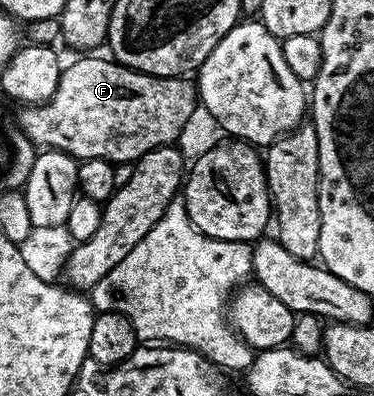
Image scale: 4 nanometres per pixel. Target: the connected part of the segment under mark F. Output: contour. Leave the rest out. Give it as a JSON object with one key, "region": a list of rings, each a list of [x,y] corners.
{"region":[[[77,57],[73,64],[66,66],[62,70],[59,77],[59,85],[55,89],[55,93],[51,93],[51,97],[46,103],[38,103],[36,105],[25,105],[20,108],[19,122],[23,133],[38,148],[52,149],[54,151],[65,151],[72,155],[74,159],[80,161],[82,159],[107,159],[110,163],[116,165],[118,163],[134,164],[137,160],[142,159],[147,153],[151,153],[151,149],[159,149],[176,144],[180,131],[187,123],[187,119],[191,117],[192,111],[199,106],[199,96],[196,86],[188,78],[178,77],[175,79],[158,79],[156,75],[145,75],[141,71],[136,71],[130,67],[124,67],[122,63],[114,61],[112,58],[106,59],[89,59],[93,57]]]}

